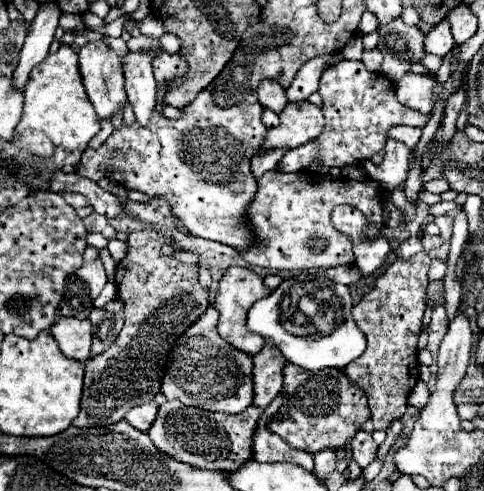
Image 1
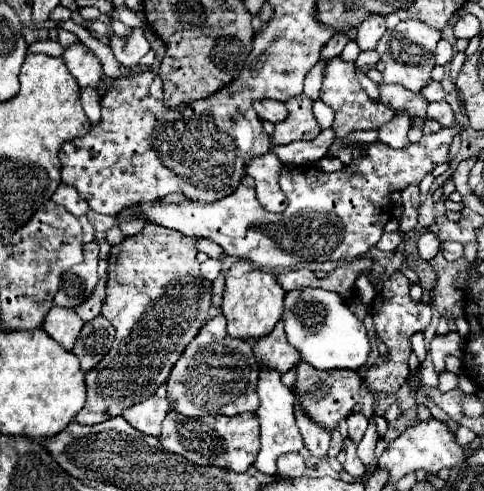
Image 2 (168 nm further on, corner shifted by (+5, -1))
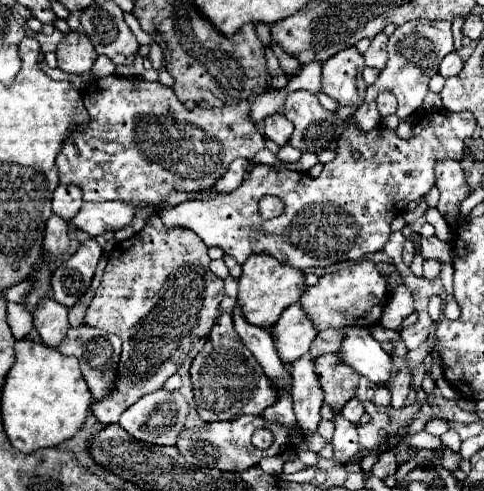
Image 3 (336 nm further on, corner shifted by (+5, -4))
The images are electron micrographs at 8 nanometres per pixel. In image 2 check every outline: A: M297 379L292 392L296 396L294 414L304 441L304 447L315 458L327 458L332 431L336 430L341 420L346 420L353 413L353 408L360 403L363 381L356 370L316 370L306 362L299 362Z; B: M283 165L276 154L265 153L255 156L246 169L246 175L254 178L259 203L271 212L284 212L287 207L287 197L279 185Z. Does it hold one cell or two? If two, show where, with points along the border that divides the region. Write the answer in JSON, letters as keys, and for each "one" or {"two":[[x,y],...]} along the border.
{"A":{"two":[[296,403],[312,421],[331,431]]},"B":"one"}

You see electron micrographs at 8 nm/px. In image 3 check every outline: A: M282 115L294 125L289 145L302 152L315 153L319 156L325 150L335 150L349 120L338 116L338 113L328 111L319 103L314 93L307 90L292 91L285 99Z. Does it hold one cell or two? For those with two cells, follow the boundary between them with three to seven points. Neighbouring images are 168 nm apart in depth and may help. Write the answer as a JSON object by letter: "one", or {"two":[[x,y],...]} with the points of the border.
{"A":"one"}

